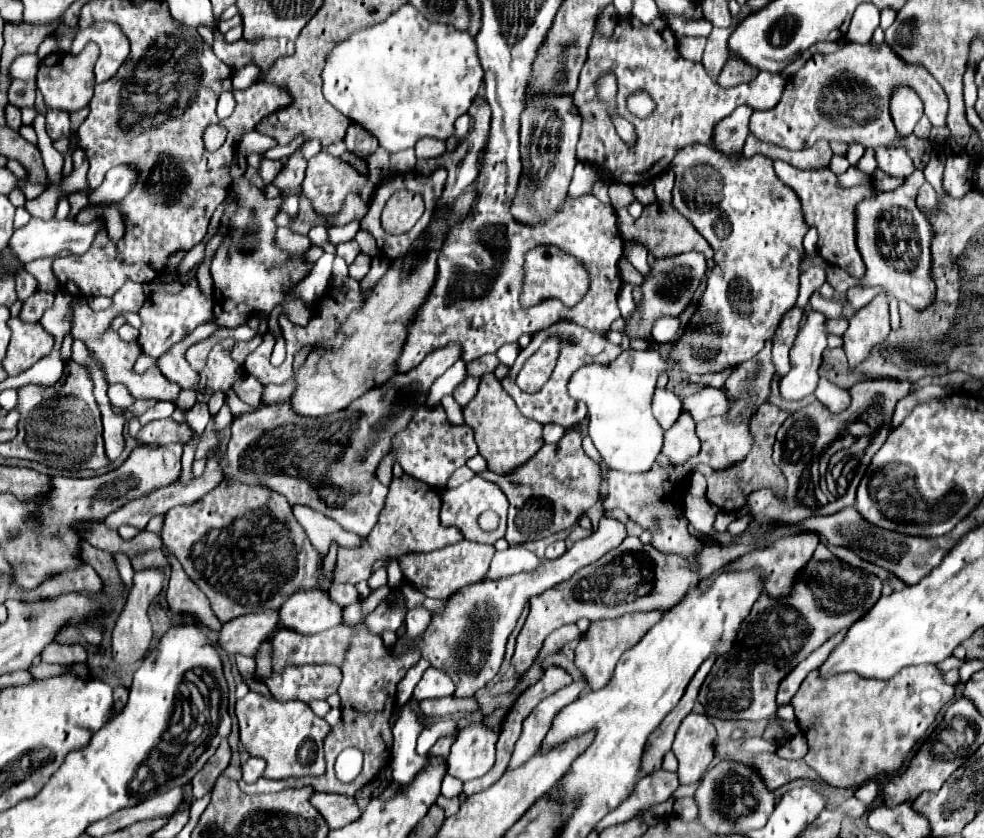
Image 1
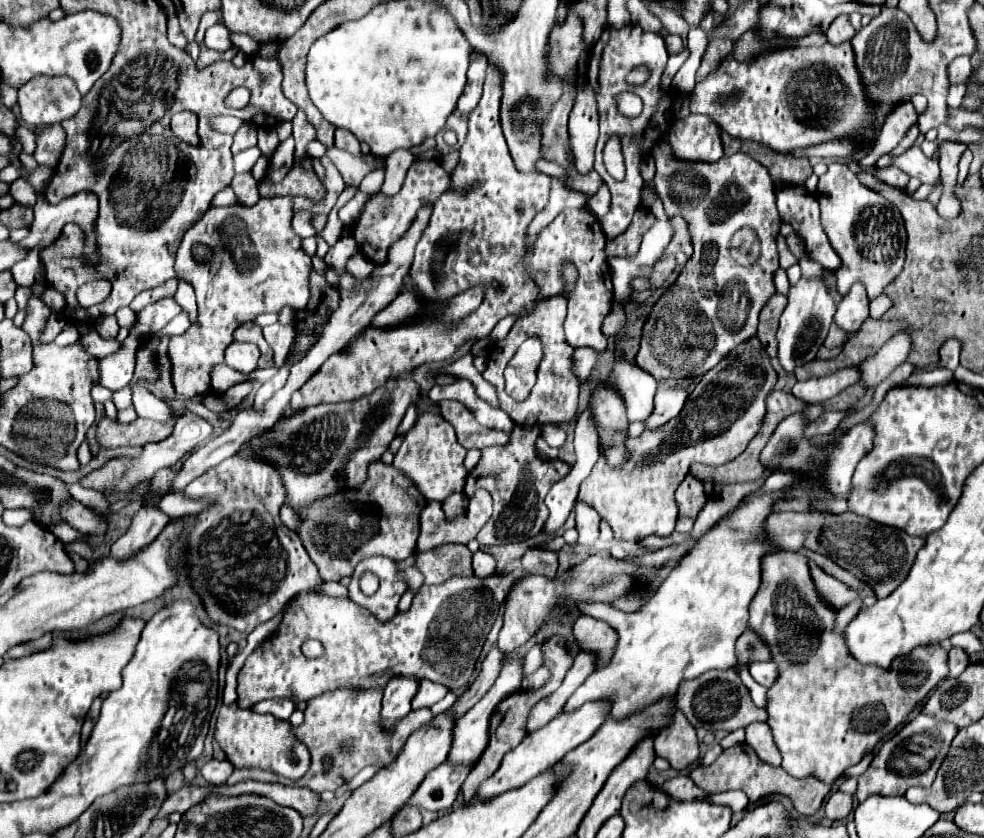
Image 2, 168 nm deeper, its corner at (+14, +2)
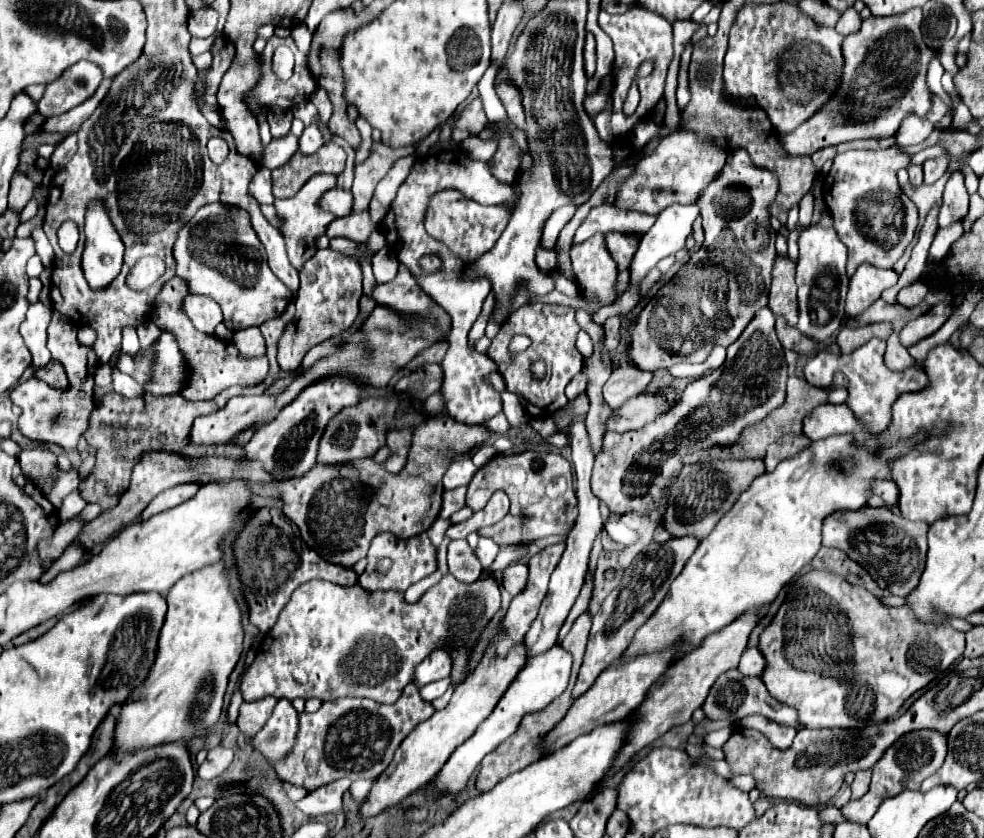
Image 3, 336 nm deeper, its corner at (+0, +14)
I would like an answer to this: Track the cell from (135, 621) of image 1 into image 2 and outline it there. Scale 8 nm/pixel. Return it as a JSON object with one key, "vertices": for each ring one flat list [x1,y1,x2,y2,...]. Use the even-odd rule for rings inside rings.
{"vertices":[[157,505,143,507,135,517,131,527,123,537,119,537,113,547,111,555,117,561,125,561,125,557,135,557,143,547,149,547,153,539,161,533,161,529,167,525,169,517,157,509]]}

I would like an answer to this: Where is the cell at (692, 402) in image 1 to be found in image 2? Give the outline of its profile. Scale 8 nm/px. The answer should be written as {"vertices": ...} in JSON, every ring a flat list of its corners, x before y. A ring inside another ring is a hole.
{"vertices":[[671,387,671,389,659,389,655,395,655,409,651,417,645,421,647,429,657,429,681,413,681,407,685,407,685,401,689,397,689,389,685,387]]}

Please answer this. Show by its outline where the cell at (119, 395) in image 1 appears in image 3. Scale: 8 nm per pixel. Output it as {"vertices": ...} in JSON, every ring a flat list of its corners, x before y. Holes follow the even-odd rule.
{"vertices":[[109,363,99,365,97,371,95,371,95,375,93,375,93,379,95,379,95,385,99,385,99,387,111,385,111,365]]}

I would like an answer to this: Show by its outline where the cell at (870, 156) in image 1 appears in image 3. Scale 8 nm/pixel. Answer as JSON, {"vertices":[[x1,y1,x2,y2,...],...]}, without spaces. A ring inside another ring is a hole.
{"vertices":[[911,115,903,121,899,133,897,133,897,145,905,147,905,145,919,145,923,143,933,131,933,123,923,119,923,117,917,117,917,115]]}

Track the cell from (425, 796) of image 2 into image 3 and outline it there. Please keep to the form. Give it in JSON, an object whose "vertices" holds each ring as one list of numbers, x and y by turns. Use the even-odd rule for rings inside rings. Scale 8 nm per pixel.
{"vertices":[[553,645,553,649,547,649,545,653,539,653,535,657,529,659,529,663,519,671,519,675,515,677,515,681,511,683,511,687,505,691,505,695,501,697,501,701,497,703,495,711,479,725,479,729,475,731,475,735,471,739,467,739,467,743,463,743,451,757,449,761,443,765,443,769,435,775,435,779,425,787,425,791,433,791,433,789,443,789,443,791,461,791,467,781,469,775,475,771,475,767,481,763,481,759,491,753,495,749,495,745,499,745,501,741,505,741,511,733,515,733,515,729,519,727,519,721,527,715,527,713,535,713,539,709,545,709,555,697,559,697,565,689,567,689,567,681,569,681,569,673,571,673,571,653,567,653,561,645]]}

